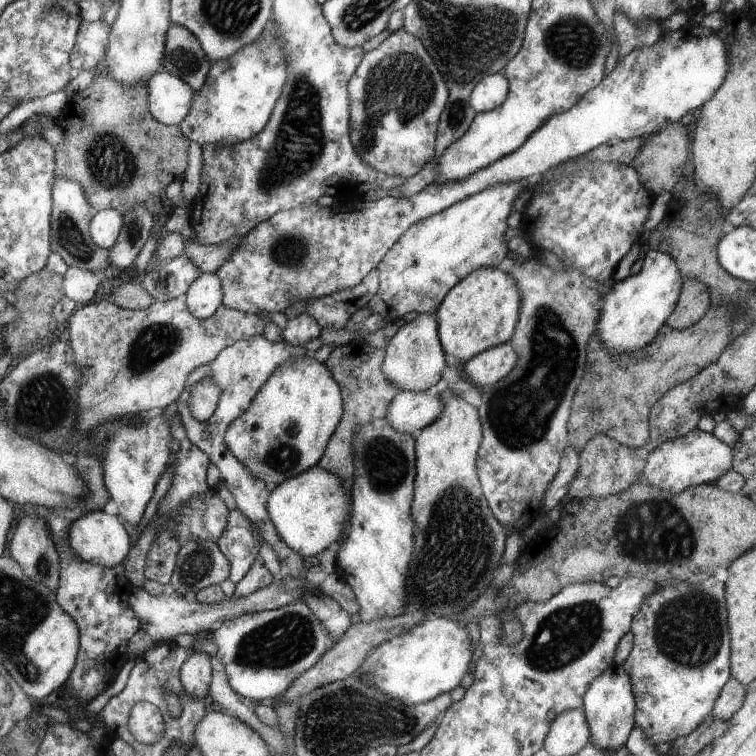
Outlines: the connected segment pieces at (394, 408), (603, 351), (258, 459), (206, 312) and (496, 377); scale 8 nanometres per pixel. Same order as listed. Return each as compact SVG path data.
M400 391L389 404L385 419L399 433L415 435L433 423L444 407L439 395L432 396L426 391Z
M709 308L709 312L696 324L685 328L683 331L672 329L669 324L661 328L659 335L648 346L640 351L631 353L618 353L612 355L608 352L605 344L598 338L597 332L590 337L588 346L588 360L585 367L584 378L581 380L581 387L578 388L577 399L572 402L572 412L567 422L568 434L575 451L580 454L590 439L598 435L606 435L620 444L630 448L643 447L652 436L649 428L649 412L658 403L662 396L677 384L686 382L689 378L696 376L703 368L714 364L722 351L730 344L731 320L734 315L729 309Z
M312 354L306 357L293 357L292 359L286 359L284 364L281 364L272 374L271 377L262 385L262 388L258 391L258 394L252 399L250 406L238 417L233 420L225 432L225 443L230 452L246 466L251 473L259 479L262 479L267 484L267 489L271 492L273 488L276 488L280 483L284 483L285 480L292 479L296 475L302 474L304 471L308 471L309 468L316 467L325 456L327 445L329 440L333 438L337 432L337 428L341 424L341 420L344 416L345 405L344 396L342 396L341 387L337 381L332 378L333 374L330 374L327 366L317 361Z
M201 273L185 292L189 311L198 319L207 319L222 305L223 290L216 273Z
M510 341L492 347L463 364L469 381L482 390L505 379L517 366L519 356Z

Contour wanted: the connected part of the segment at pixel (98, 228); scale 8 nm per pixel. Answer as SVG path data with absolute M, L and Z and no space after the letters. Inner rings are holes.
M118 209L96 211L90 222L94 242L105 249L111 249L117 243L124 226L124 214Z

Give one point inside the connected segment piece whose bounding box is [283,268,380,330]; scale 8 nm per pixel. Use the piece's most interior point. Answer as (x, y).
(334, 310)

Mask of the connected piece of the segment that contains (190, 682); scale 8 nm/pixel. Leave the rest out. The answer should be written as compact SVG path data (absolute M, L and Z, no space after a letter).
M201 651L195 653L181 668L181 683L189 697L207 701L213 681L213 666L210 656Z

